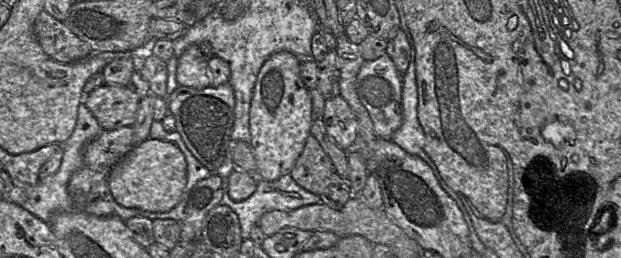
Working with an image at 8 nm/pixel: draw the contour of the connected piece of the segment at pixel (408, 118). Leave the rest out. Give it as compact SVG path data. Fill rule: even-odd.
M411 46L411 58L409 67L403 76L402 108L402 124L394 132L391 140L407 153L423 159L432 168L434 174L440 174L436 165L427 155L424 149L425 134L418 120L416 61L413 46Z

